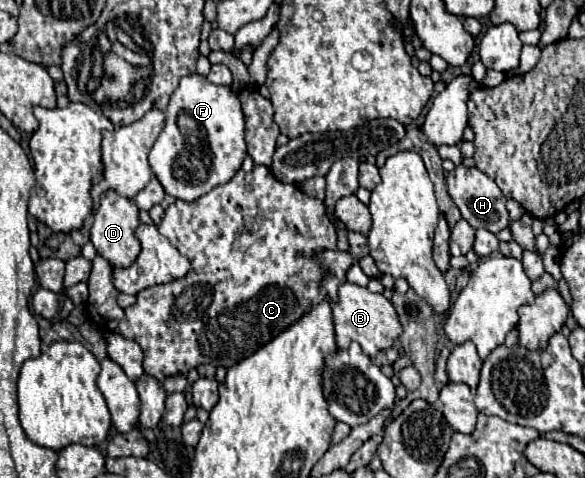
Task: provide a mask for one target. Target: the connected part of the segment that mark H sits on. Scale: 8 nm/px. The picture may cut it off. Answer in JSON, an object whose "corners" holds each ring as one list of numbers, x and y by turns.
{"corners":[[459,165,455,167,455,171,451,171,447,175,447,185,449,185,449,195,455,201,455,205,461,211,461,217,473,227,485,227,491,233,499,233,501,229,505,229,509,225,509,213,505,209,505,195,501,193,501,189,497,187,497,183,493,179,489,179,483,171,479,171,477,167,465,167]]}

